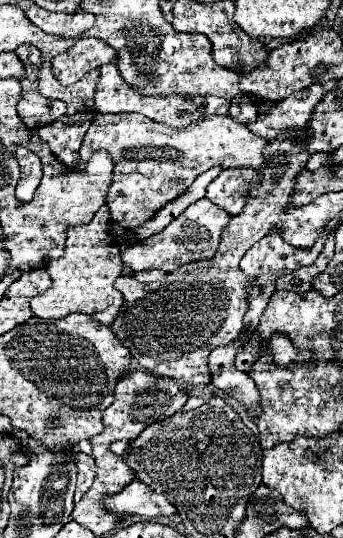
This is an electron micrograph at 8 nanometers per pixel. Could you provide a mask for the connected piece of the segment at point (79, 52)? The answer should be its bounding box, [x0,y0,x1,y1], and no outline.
[53,39,115,85]

